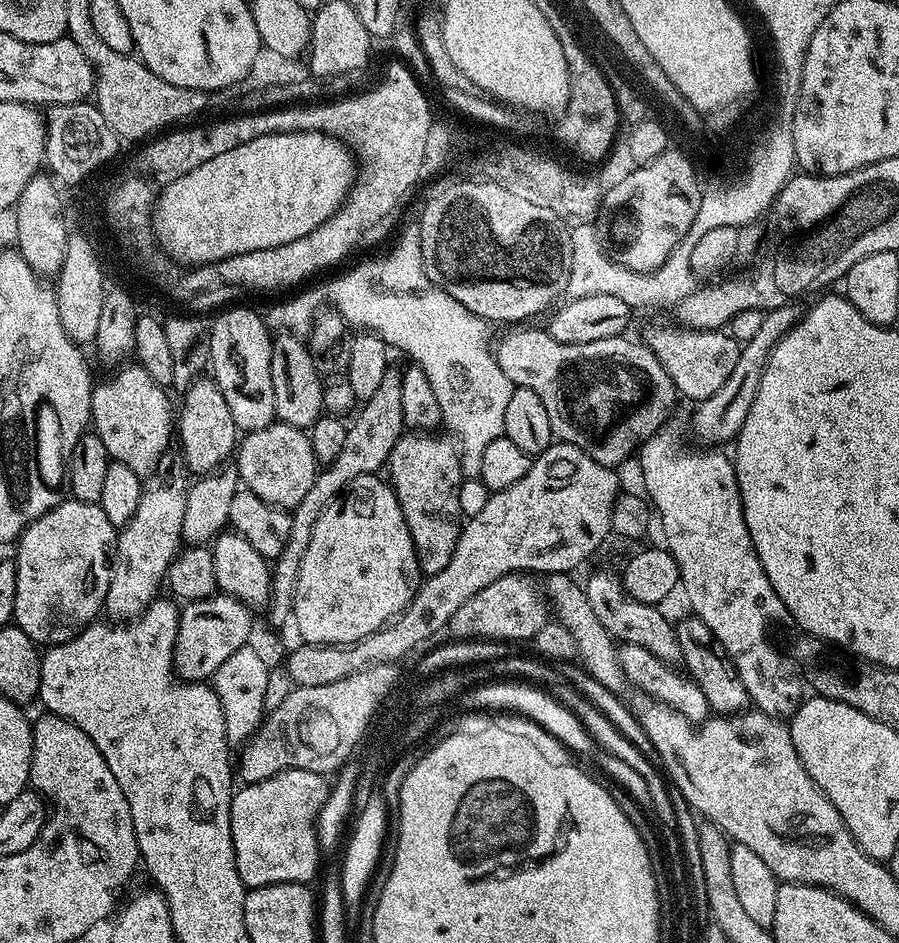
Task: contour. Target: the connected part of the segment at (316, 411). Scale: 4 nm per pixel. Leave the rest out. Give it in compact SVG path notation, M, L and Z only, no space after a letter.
M284 330L272 337L270 354L270 379L274 382L274 410L276 420L295 428L310 430L325 411L323 390L325 381L316 369L316 357L308 350L299 335Z

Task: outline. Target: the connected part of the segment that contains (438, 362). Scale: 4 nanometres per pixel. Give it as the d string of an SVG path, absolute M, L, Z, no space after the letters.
M412 222L399 229L396 245L385 256L376 256L373 260L364 260L353 266L349 272L341 274L337 280L328 284L328 296L331 307L344 315L349 325L356 330L375 332L384 339L384 343L393 349L401 348L406 355L412 356L411 363L419 366L430 378L434 394L438 397L438 406L442 406L443 427L454 437L460 449L460 470L465 477L479 477L482 470L482 453L494 438L504 435L506 405L510 403L513 384L502 372L502 366L496 361L493 345L488 345L492 332L489 321L472 315L462 302L450 295L447 288L438 287L437 281L427 276L423 266L420 225Z

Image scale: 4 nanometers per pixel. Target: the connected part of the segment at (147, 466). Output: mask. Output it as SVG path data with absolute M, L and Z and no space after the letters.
M135 362L117 367L113 376L97 383L92 390L91 427L102 438L112 460L122 462L141 478L160 464L168 443L174 440L174 404L168 401L165 385L154 382Z

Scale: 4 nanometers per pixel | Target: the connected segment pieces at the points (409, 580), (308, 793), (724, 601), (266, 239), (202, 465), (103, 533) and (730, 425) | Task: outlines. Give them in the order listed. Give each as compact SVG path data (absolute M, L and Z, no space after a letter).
M379 475L359 476L348 483L347 488L339 497L332 501L323 512L320 513L318 522L314 526L314 534L310 534L310 546L306 546L306 554L302 554L302 566L298 570L298 582L292 595L292 620L300 631L299 639L306 644L353 644L370 634L374 634L385 624L391 624L401 612L407 608L412 597L415 596L418 585L422 580L420 561L416 558L416 547L412 541L412 535L408 529L406 518L402 514L402 506L396 497L396 491L391 483Z
M286 769L256 784L245 783L232 798L230 834L234 838L234 862L245 889L261 888L288 880L288 860L300 860L300 844L312 844L319 812L326 802L330 784L323 775L304 769Z
M665 426L649 440L645 440L638 449L638 457L640 456L640 472L644 475L643 491L655 515L656 512L660 515L660 528L664 531L665 540L663 543L674 562L678 562L679 587L682 592L684 588L684 596L692 607L689 609L695 616L702 618L706 626L710 626L714 638L718 638L726 654L730 654L738 670L738 678L742 678L755 711L777 718L791 717L802 700L802 676L794 667L793 661L776 649L776 644L768 633L768 620L780 620L784 616L785 597L776 592L774 586L770 586L770 578L766 578L766 570L762 570L762 562L754 550L750 530L744 521L733 457L729 453L727 456L724 450L695 452L692 448L685 448L683 438L678 433L671 432L670 428Z
M275 132L254 138L245 144L233 144L230 150L219 152L210 162L202 162L194 170L190 170L181 176L173 176L167 181L164 189L160 188L155 197L155 208L152 211L152 227L155 231L155 239L159 247L167 256L183 266L203 266L214 264L220 260L229 259L231 256L267 253L271 249L280 248L286 243L292 243L295 239L310 235L318 226L322 226L340 207L348 200L353 191L354 183L354 156L349 145L336 136L328 136L322 132Z
M211 378L196 380L182 393L181 404L178 404L178 444L184 450L184 464L192 474L207 474L216 471L225 463L224 460L233 455L238 447L238 429L234 418L230 418L230 410L226 407L226 398L222 398L222 390L218 390L216 381Z
M65 498L46 514L39 516L18 537L16 553L16 593L14 594L14 624L21 628L37 646L61 644L74 638L101 615L110 586L111 554L118 535L117 525L106 518L99 504Z
M785 306L767 309L762 318L762 327L754 334L754 338L743 341L740 345L738 363L726 378L726 383L710 398L699 401L695 405L696 413L692 416L692 432L704 446L724 446L724 443L735 441L742 426L746 422L746 414L750 414L750 406L754 406L754 394L758 394L758 386L762 382L762 374L766 370L766 362L774 350L774 346L789 332L800 319L801 309Z

